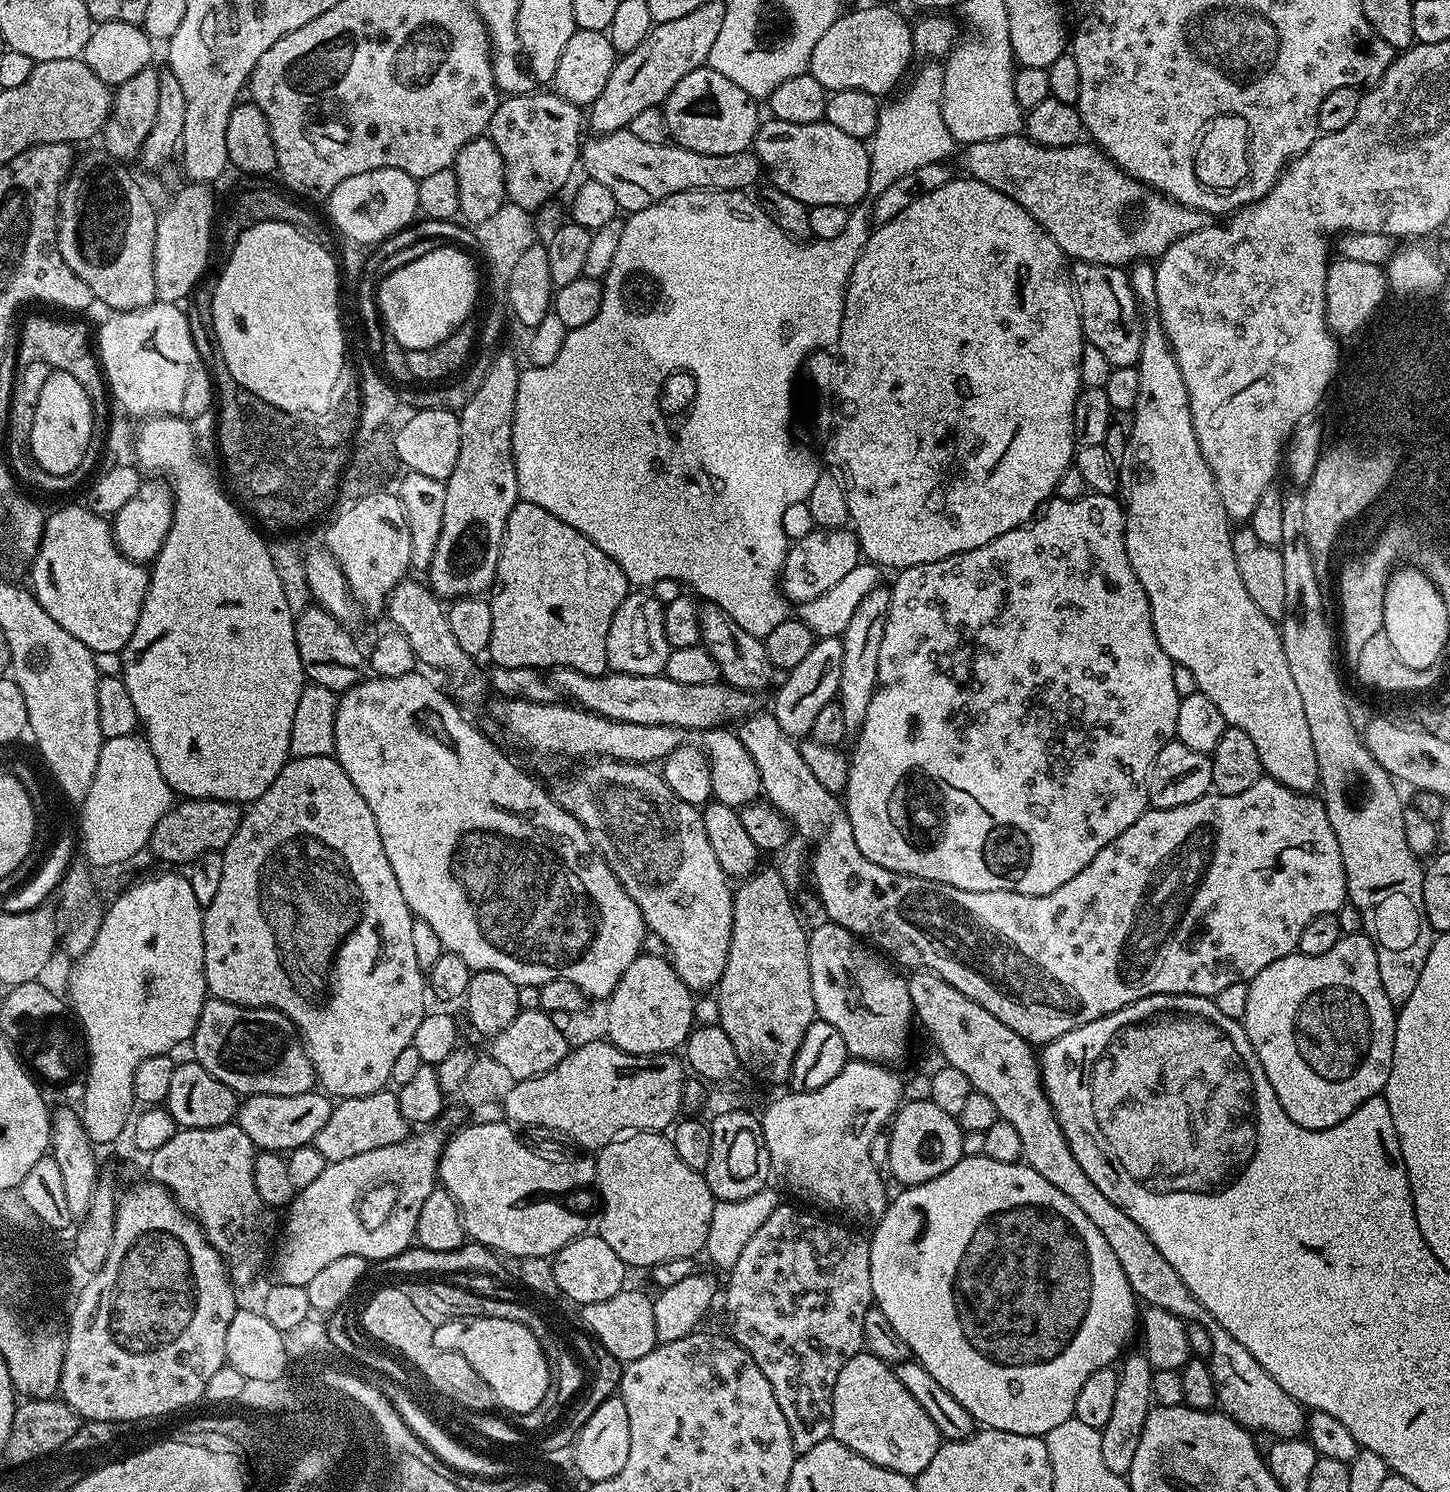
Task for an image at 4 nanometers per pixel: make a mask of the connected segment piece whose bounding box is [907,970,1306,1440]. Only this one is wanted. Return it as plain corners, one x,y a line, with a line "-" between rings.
913,971
907,977
907,982
915,1019
919,1027
921,1024
928,1031
933,1046
944,1059
941,1061
949,1068
962,1070
962,1074
970,1078
972,1090
986,1094
986,1098
990,1098
990,1102
994,1102
994,1107
998,1109
1000,1119
1014,1126
1014,1131
1022,1141
1023,1163
1038,1170
1038,1174
1042,1174
1050,1186
1058,1186
1058,1190
1062,1190
1062,1194
1066,1194
1066,1198
1070,1198
1070,1202
1074,1202
1074,1206
1078,1206
1078,1210
1082,1210
1082,1214
1086,1214
1094,1226
1098,1226
1102,1238
1110,1242
1110,1250
1114,1250
1114,1255
1118,1257
1122,1274
1126,1274
1126,1282
1130,1282
1132,1295
1137,1301
1150,1308
1169,1311
1185,1322
1201,1324
1210,1330
1212,1353
1206,1357
1206,1361
1213,1376
1219,1411
1225,1412
1231,1420
1237,1420
1253,1434
1269,1432
1276,1440
1303,1437
1306,1432
1306,1412
1302,1405
1290,1398
1290,1394
1286,1394
1286,1390
1282,1390
1282,1386
1278,1386
1278,1382
1274,1382
1274,1378
1270,1378
1270,1374
1258,1366
1254,1354
1250,1354
1250,1350
1246,1350
1238,1338
1230,1338
1230,1334
1218,1326
1206,1306
1202,1306
1202,1302
1190,1294
1178,1270
1174,1270
1174,1266
1170,1266
1170,1262
1158,1254
1158,1246
1150,1242
1146,1230
1142,1230
1142,1226
1138,1226
1130,1214
1118,1210
1118,1206
1114,1206
1114,1202
1110,1202
1110,1198
1106,1198
1106,1194
1102,1194
1102,1190
1090,1182
1086,1170
1078,1166
1078,1158
1074,1158
1062,1134
1056,1111
1044,1092
1038,1056
1033,1045
1014,1034
1010,1026
998,1022
990,1010
954,990
954,986
947,984
936,972

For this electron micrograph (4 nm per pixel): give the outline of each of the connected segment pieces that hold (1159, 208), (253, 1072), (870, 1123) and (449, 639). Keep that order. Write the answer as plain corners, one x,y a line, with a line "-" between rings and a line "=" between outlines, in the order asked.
1027,135
1000,136
996,140
974,142
961,147
960,168
965,177
982,182
1018,202
1054,238
1065,257
1091,264
1128,266
1133,262
1155,261
1171,244
1183,236
1209,227
1210,216
1157,194
1148,185
1126,174
1105,152
1091,143
1081,142
1065,148
1047,148
1035,144
=
205,999
191,1048
195,1063
244,1098
302,1094
318,1084
296,1024
273,1008
243,1008
225,1000
=
849,1059
838,1076
831,1078
821,1089
778,1097
762,1112
760,1121
775,1179
777,1176
790,1191
821,1204
825,1213
845,1216
840,1218
853,1220
848,1222
861,1224
856,1226
864,1230
871,1229
882,1218
882,1214
886,1214
890,1199
890,1192
884,1189
884,1180
879,1170
872,1165
872,1143
896,1115
906,1092
902,1076
900,1080
899,1074
888,1068
891,1067
880,1062
=
405,578
394,586
394,590
390,590
386,616
392,619
391,627
410,642
410,650
414,650
417,661
425,669
437,668
438,671
448,675
447,687
461,705
478,703
490,692
485,673
482,668
480,672
474,657
466,654
466,650
462,650
462,646
454,642
454,634
450,634
448,614
440,597
428,587
427,583
420,581
419,584
418,581
412,579

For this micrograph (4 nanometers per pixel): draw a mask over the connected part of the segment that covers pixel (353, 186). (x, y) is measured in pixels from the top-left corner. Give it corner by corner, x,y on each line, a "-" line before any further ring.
379,168
370,170
366,174
354,174
354,178
346,178
338,187
326,197
328,216
332,224
341,232
345,241
374,246
379,240
400,232
412,219
418,216
418,181
410,174
393,168

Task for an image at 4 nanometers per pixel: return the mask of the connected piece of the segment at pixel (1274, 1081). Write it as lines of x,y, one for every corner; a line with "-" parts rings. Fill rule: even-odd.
1349,932
1341,935
1340,941
1326,954
1302,954
1299,950
1292,952
1286,958
1278,958
1278,962
1270,962
1266,970
1258,970
1253,980
1247,981
1248,993
1246,994
1246,1014
1243,1018
1244,1033
1250,1038
1250,1046
1254,1046
1254,1054
1258,1054
1258,1062
1262,1062
1262,1070
1266,1078
1270,1078
1270,1086
1274,1086
1274,1094
1278,1094
1278,1102
1286,1114
1298,1126
1303,1128
1329,1128
1342,1122
1362,1102
1381,1095
1390,1078
1390,1066
1394,1054
1394,1034
1396,1033
1397,1009
1386,998
1386,990
1382,990
1382,978
1378,978
1378,954
1372,940
1364,932

